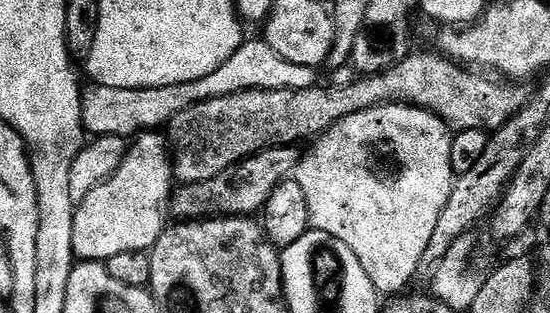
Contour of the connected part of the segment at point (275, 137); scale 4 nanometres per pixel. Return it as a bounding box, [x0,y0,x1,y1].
[165,50,528,184]

